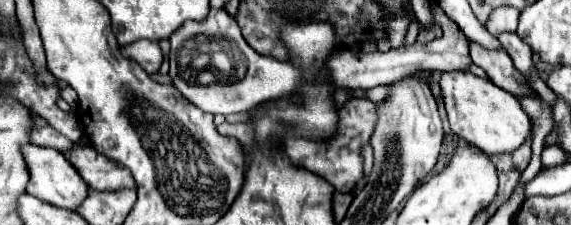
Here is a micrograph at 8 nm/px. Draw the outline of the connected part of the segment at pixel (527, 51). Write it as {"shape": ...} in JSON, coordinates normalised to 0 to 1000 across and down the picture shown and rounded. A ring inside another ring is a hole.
{"shape":[[[877,147],[870,164],[877,182],[877,200],[884,209],[884,227],[895,244],[898,262],[898,289],[902,307],[919,342],[919,360],[926,369],[926,342],[930,333],[940,333],[940,307],[937,307],[937,280],[930,262],[930,209],[923,191],[916,191],[905,147]]]}

